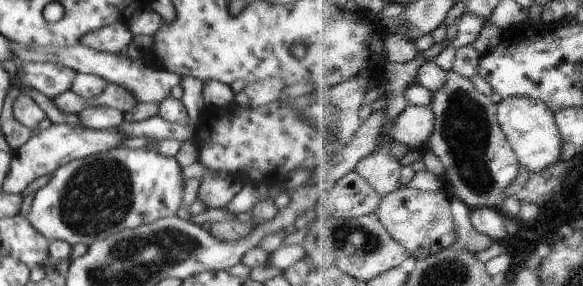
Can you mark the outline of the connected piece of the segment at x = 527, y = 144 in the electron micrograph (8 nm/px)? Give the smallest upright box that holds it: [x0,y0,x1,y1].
[499,97,566,173]

